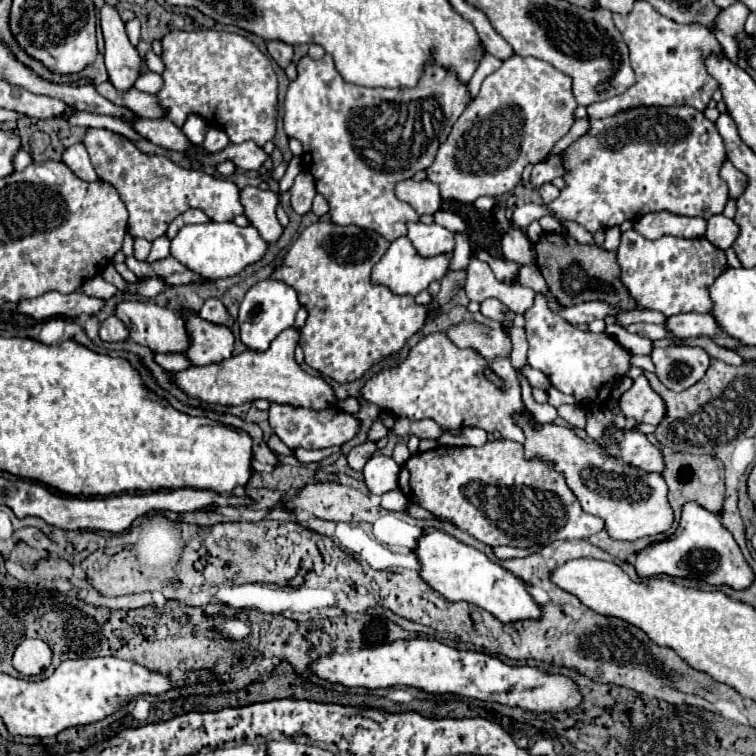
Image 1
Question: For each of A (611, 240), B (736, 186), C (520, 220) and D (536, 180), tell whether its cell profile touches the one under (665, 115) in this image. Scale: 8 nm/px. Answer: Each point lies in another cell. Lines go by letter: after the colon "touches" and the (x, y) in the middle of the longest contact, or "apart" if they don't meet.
A: touches (612, 226)
B: touches (724, 180)
C: touches (551, 209)
D: touches (562, 165)

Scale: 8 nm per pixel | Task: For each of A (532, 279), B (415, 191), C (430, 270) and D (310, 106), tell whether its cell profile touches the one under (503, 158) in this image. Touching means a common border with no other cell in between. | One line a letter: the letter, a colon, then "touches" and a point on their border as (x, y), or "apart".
A: apart
B: touches (437, 188)
C: apart
D: touches (460, 115)

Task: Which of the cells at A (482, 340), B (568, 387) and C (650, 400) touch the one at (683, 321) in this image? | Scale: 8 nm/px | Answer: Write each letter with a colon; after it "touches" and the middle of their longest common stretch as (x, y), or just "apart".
A: apart
B: apart
C: apart

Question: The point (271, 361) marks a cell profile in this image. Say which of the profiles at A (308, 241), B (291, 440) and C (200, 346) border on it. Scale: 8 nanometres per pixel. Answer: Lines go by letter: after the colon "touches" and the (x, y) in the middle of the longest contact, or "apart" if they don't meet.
A: touches (298, 337)
B: touches (303, 406)
C: touches (213, 362)

